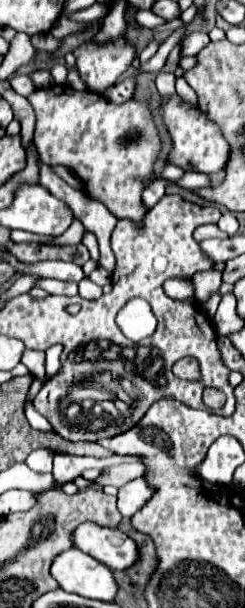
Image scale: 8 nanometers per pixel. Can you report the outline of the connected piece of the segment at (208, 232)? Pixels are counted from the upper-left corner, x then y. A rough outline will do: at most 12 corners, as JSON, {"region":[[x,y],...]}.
{"region":[[202,224],[194,230],[196,242],[227,238],[216,224]]}

